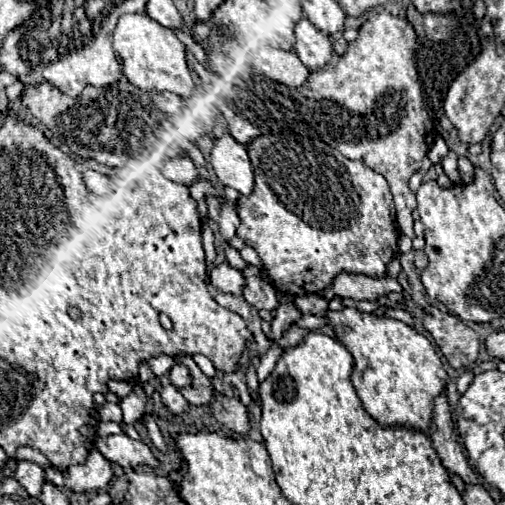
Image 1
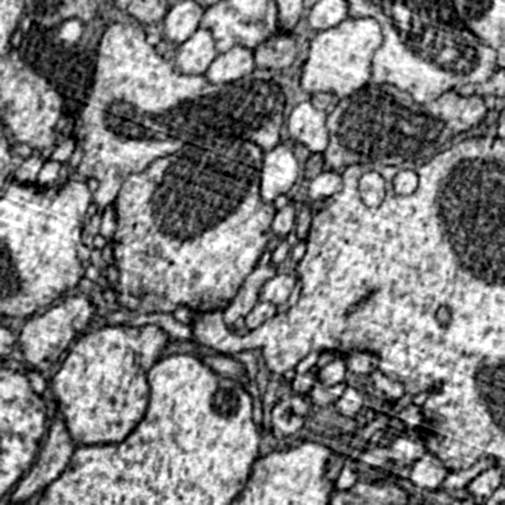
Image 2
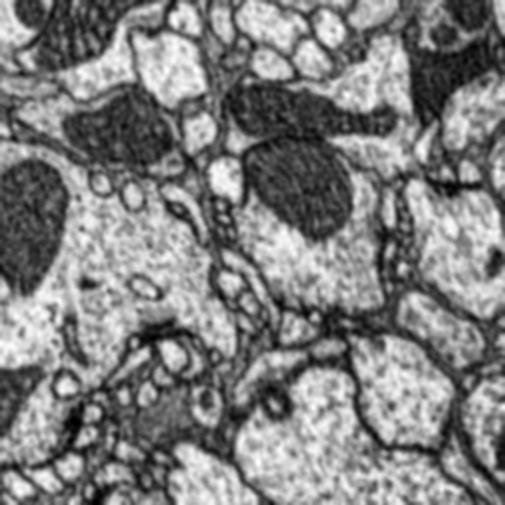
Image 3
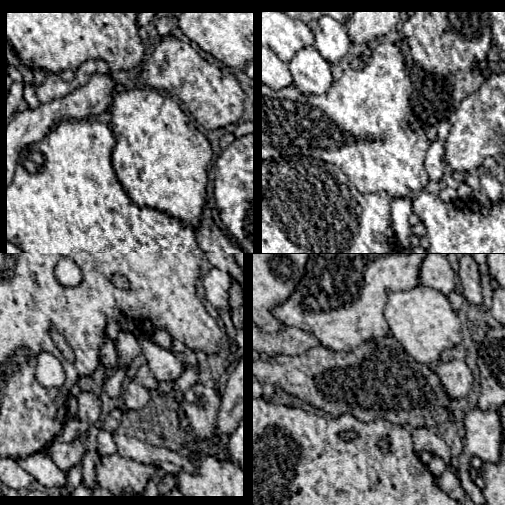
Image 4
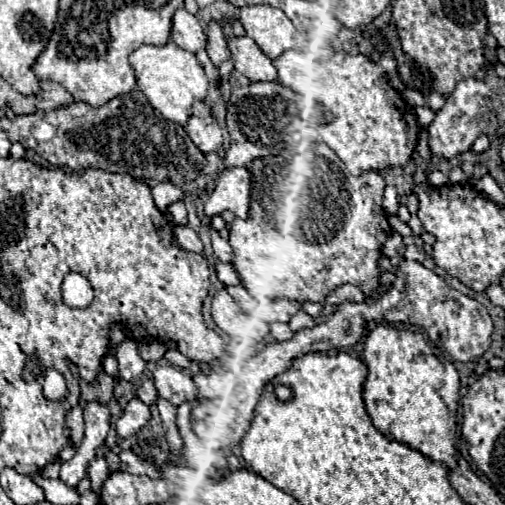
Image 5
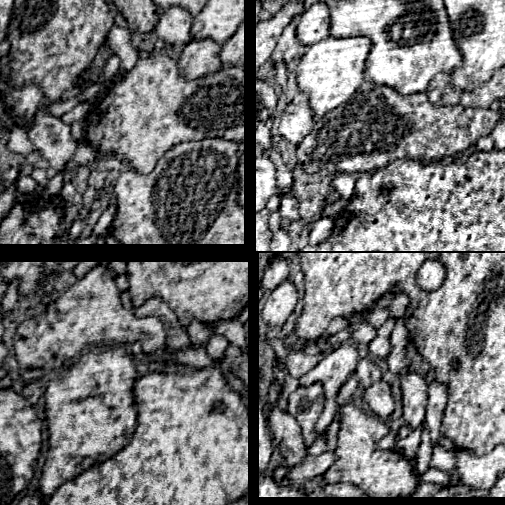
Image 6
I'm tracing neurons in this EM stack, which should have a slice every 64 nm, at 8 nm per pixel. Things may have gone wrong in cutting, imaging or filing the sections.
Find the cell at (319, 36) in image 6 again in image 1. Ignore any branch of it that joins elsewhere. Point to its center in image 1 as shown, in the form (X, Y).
(161, 8)

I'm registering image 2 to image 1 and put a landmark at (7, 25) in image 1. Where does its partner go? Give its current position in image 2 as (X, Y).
(494, 37)

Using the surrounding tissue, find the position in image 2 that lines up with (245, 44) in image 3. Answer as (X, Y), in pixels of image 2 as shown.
(264, 39)

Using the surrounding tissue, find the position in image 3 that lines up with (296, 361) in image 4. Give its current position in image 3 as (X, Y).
(48, 107)

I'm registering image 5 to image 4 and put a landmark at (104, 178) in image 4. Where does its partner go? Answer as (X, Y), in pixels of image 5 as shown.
(353, 410)

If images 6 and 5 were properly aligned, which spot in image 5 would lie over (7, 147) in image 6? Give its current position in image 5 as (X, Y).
(491, 148)

